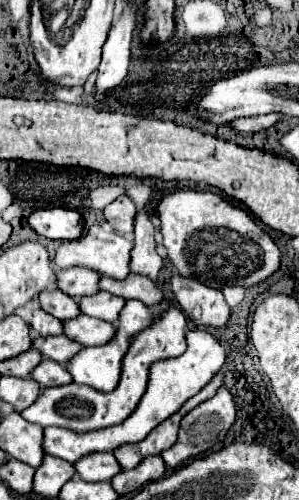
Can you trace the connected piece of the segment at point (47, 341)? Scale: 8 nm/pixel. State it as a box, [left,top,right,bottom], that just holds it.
[33,334,83,364]

